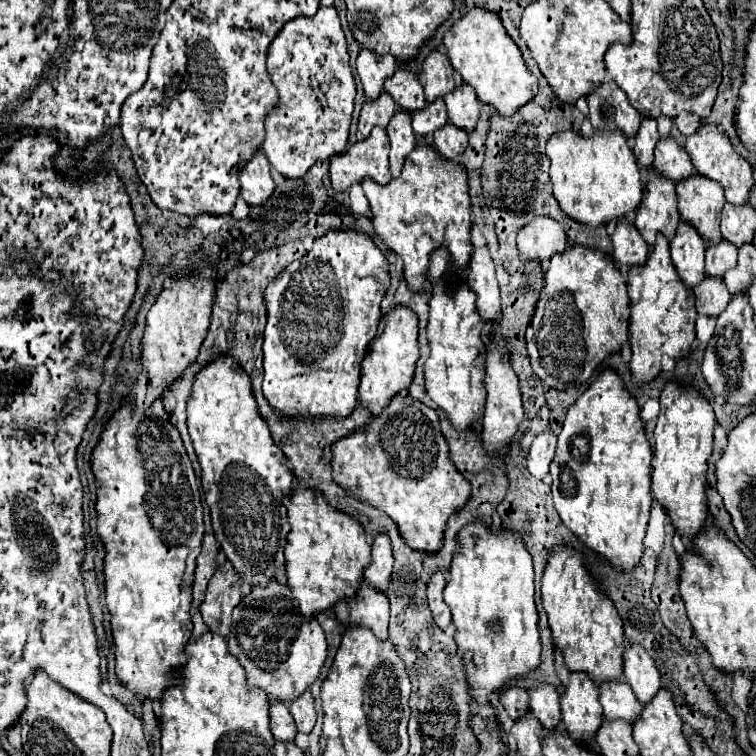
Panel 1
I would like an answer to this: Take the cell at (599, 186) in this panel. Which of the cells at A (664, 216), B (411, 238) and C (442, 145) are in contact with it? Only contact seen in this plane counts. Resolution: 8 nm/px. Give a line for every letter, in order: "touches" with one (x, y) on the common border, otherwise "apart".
A: touches (640, 204)
B: apart
C: apart

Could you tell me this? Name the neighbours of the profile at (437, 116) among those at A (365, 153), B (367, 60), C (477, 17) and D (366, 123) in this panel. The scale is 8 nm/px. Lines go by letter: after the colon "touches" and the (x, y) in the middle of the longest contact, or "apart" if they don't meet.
A: apart
B: apart
C: apart
D: apart

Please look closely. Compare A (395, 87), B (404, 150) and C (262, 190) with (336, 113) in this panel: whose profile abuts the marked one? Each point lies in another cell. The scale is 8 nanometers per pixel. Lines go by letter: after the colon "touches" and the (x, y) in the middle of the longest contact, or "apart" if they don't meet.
A: apart
B: apart
C: touches (266, 158)

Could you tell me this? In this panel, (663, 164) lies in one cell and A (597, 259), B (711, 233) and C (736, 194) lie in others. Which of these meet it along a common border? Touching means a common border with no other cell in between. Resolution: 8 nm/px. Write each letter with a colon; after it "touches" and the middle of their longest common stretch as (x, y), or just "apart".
A: apart
B: touches (686, 178)
C: touches (689, 158)

